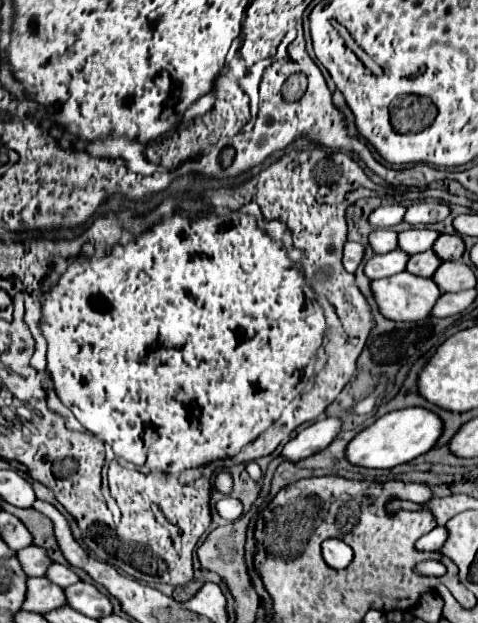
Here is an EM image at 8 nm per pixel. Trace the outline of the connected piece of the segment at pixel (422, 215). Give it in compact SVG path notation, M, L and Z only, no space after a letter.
M419 201L409 205L409 211L405 215L405 221L411 225L427 225L443 221L447 215L451 215L451 207L443 201Z

